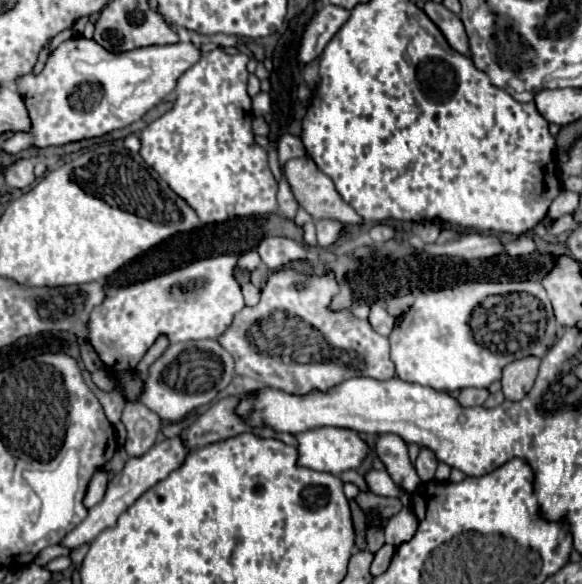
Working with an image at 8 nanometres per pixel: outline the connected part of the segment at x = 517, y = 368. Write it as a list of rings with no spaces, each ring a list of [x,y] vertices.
[[[527,356],[527,358],[515,360],[503,368],[501,384],[503,384],[503,394],[507,400],[515,402],[531,390],[533,382],[537,378],[539,362],[541,360],[537,356]]]

